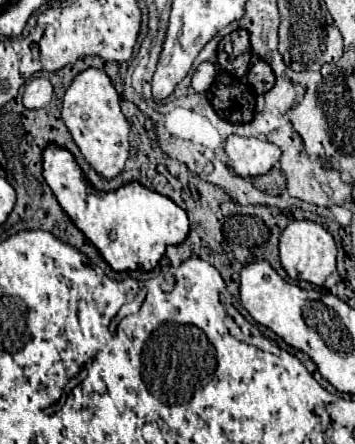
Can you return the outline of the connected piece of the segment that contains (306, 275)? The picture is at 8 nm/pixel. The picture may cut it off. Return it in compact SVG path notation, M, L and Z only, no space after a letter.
M291 221L281 235L279 253L283 269L295 281L307 281L311 285L321 287L327 281L327 277L335 271L335 255L337 255L335 241L321 225L313 221Z

